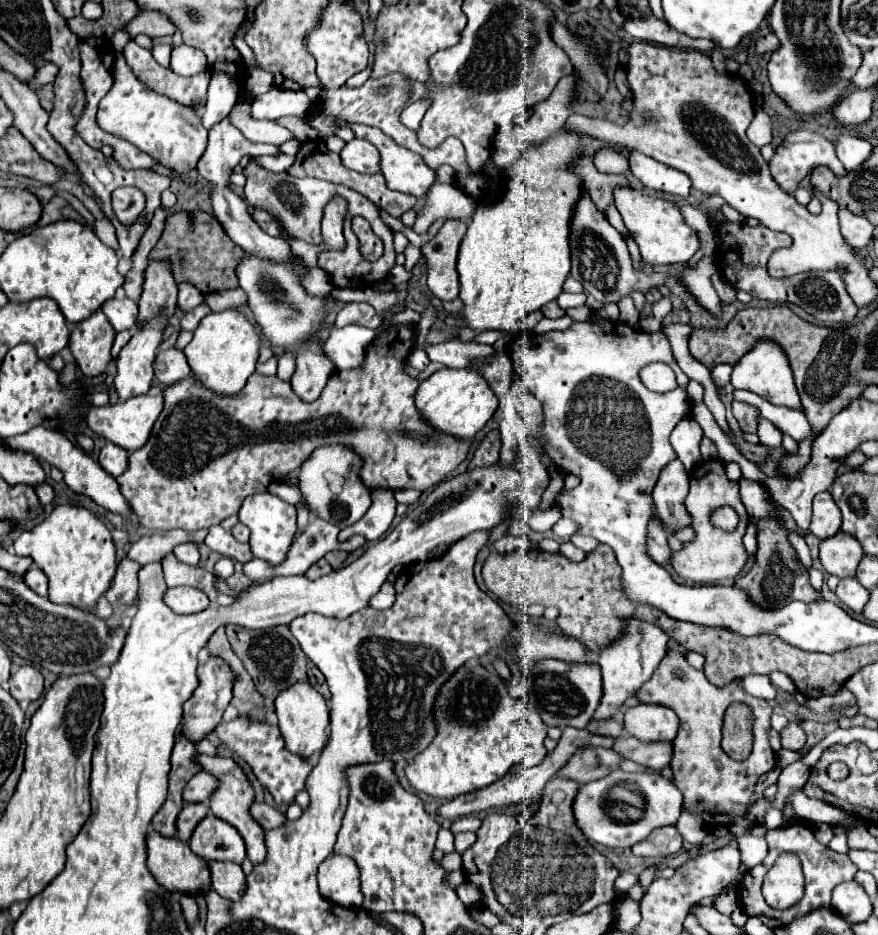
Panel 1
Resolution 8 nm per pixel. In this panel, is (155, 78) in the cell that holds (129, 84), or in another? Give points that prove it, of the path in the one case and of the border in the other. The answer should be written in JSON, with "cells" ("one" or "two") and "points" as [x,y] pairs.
{"cells":"two","points":[[122,54],[127,65],[131,67],[135,75],[146,86],[149,86],[153,91],[161,95],[166,95],[168,98],[182,103],[184,106]]}

